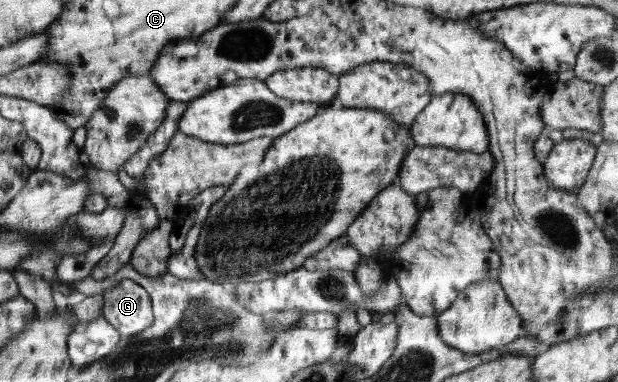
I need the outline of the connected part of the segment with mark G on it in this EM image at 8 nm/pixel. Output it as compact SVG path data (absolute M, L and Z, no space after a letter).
M122 279L102 293L102 316L120 339L137 336L152 325L152 304L148 293L131 280Z

